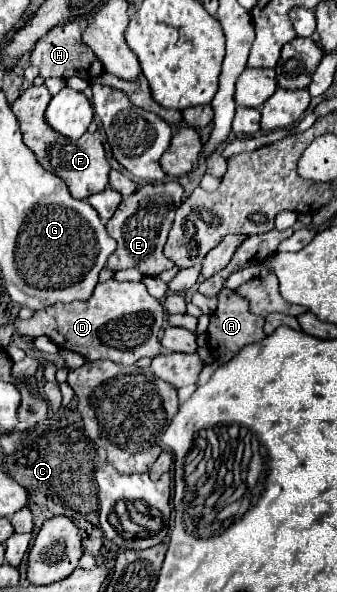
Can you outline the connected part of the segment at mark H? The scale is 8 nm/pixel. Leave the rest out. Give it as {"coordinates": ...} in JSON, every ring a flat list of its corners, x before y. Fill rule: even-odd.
{"coordinates":[[84,18,58,24,36,44,34,52,30,54,30,60,34,66,40,68,42,78,64,78,66,80,70,76,80,76,84,80,92,80,104,72,100,60,82,42,82,30,86,28,86,24,88,22]]}

